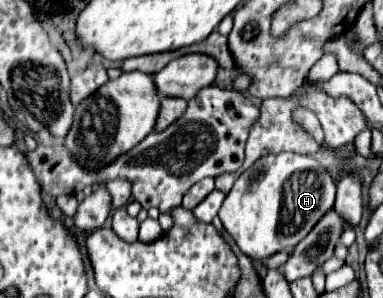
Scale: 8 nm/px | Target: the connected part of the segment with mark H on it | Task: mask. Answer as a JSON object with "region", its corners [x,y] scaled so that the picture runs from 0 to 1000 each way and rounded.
{"region":[[[728,513],[728,520],[692,520],[661,547],[645,574],[624,587],[608,634],[587,654],[587,674],[572,701],[572,735],[614,809],[614,822],[661,876],[687,876],[728,842],[765,836],[812,768],[817,755],[869,695],[875,674],[875,607],[849,560],[838,560],[807,520],[775,513]]]}

